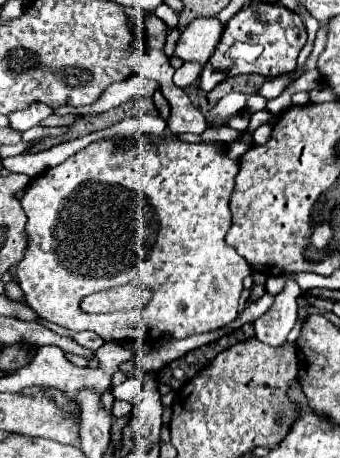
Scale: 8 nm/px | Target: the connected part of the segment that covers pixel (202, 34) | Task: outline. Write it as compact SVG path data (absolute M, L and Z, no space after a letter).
M197 18L181 34L175 44L175 56L185 62L205 64L219 44L223 26L217 18Z

